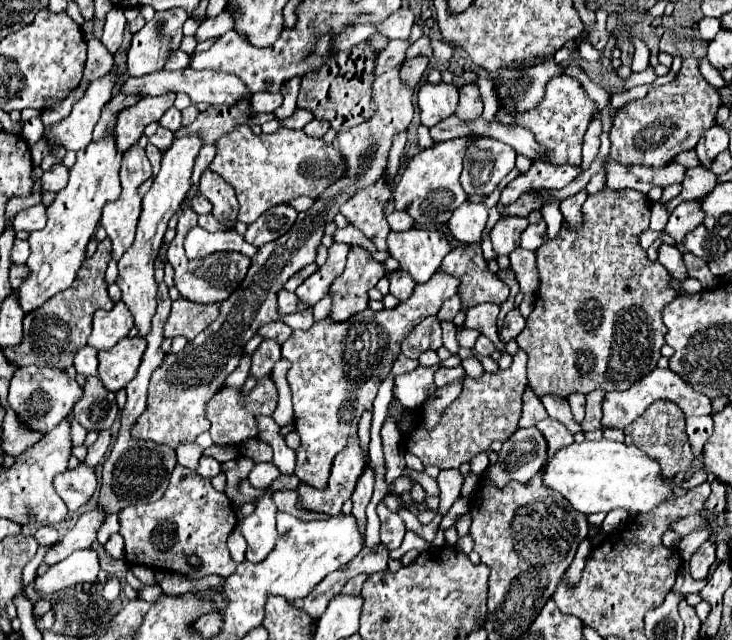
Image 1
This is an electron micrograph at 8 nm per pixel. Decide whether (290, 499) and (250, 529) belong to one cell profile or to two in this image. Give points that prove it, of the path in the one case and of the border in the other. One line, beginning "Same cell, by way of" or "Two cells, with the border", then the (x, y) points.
Two cells, with the border (271, 493), (271, 499), (277, 506), (277, 511)

